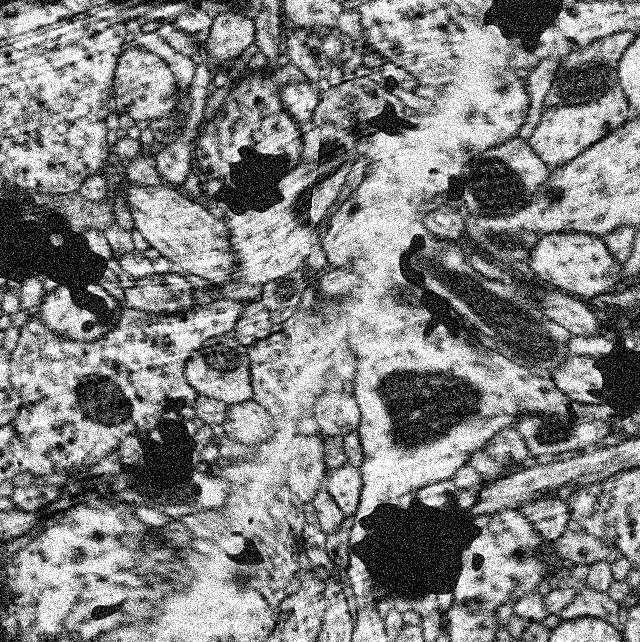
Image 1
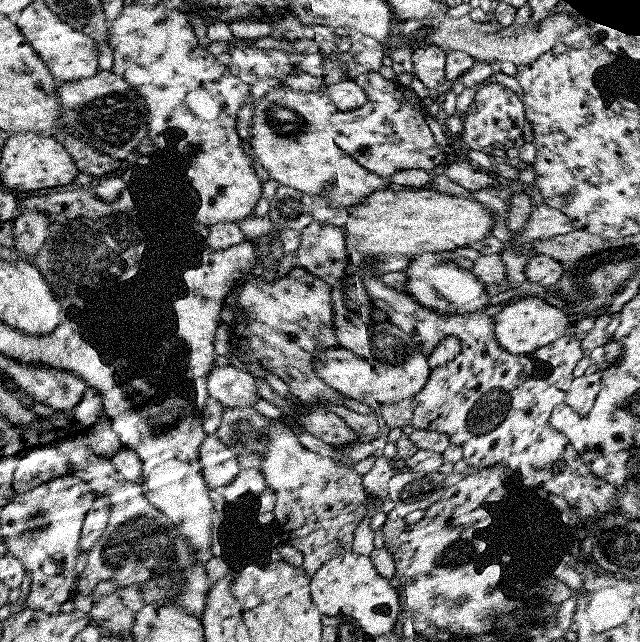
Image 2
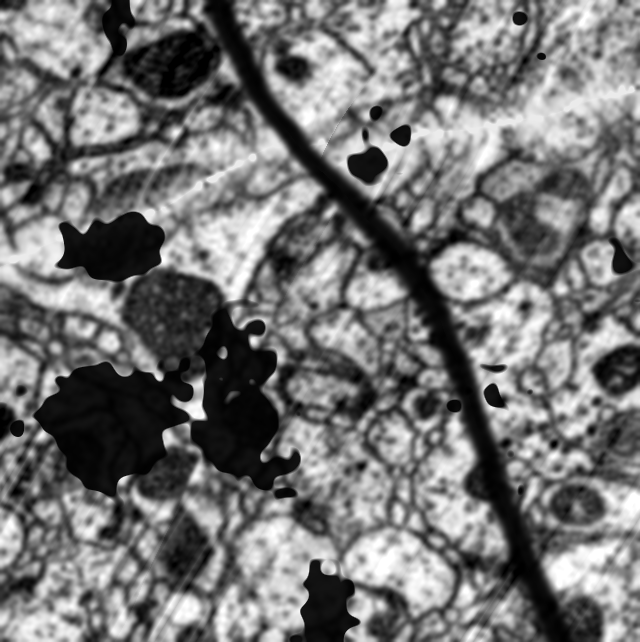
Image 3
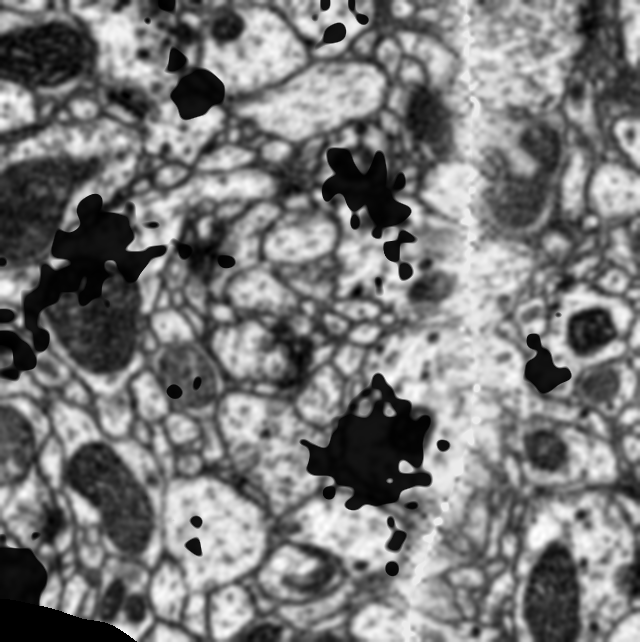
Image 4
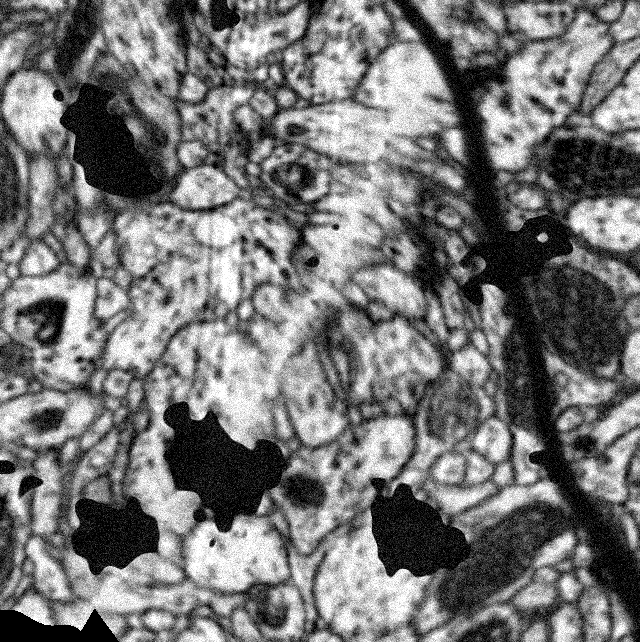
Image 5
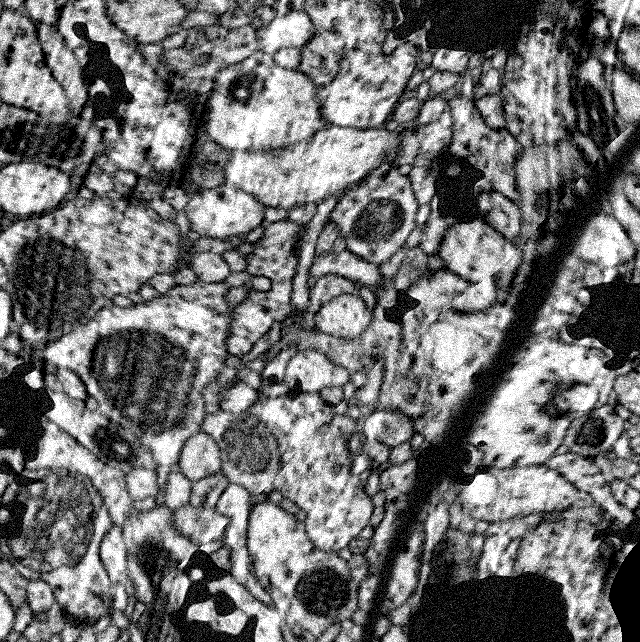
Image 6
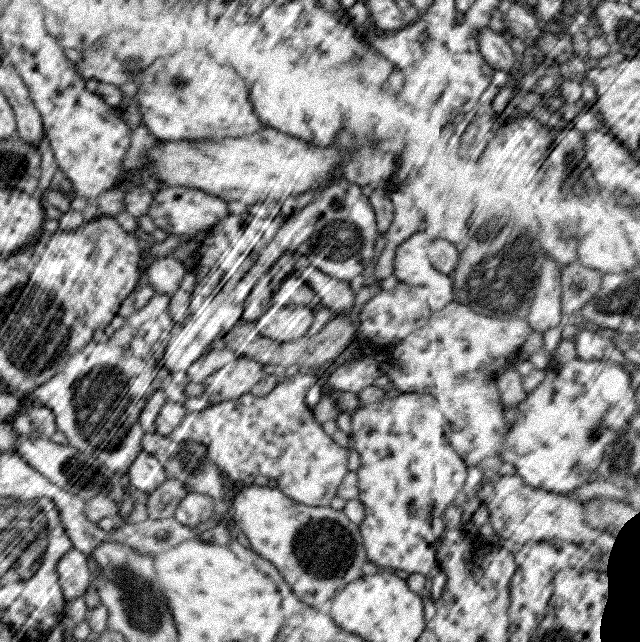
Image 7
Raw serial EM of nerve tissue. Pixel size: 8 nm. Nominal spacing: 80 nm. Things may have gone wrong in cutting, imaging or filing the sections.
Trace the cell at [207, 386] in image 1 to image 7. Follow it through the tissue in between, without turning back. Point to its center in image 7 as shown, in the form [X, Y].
[290, 323]

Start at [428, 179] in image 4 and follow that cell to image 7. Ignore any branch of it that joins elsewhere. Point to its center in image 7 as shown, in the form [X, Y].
[418, 260]

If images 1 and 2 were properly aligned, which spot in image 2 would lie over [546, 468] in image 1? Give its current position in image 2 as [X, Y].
[59, 425]

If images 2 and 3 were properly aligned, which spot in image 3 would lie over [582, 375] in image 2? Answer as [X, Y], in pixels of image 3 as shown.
[557, 333]

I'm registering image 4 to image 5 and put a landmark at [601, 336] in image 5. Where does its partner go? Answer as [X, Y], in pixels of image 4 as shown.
[1, 233]

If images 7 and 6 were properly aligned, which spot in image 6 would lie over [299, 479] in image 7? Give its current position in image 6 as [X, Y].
[320, 521]

